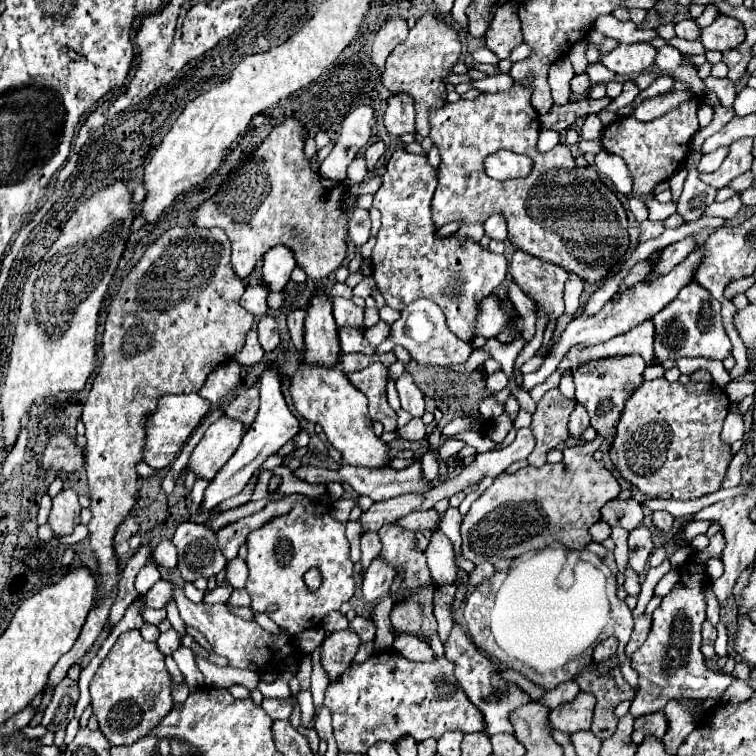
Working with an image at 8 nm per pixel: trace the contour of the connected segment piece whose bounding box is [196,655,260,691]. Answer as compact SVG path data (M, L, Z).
M196 655L196 663L198 669L204 673L206 677L206 685L210 687L232 687L232 685L244 685L246 689L254 691L258 687L260 675L256 671L250 669L234 669L234 667L216 667L210 661L202 659Z

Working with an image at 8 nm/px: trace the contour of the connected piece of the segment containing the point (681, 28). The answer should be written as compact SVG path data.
M684 19L684 21L676 23L676 25L674 25L674 31L676 31L678 37L682 37L682 39L690 39L690 41L700 37L700 27L696 25L694 19Z

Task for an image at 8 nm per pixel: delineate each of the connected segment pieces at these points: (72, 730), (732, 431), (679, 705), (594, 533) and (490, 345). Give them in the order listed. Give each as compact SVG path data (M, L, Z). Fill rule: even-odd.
M77 718L72 719L72 721L70 721L70 723L66 727L66 730L65 730L66 736L65 736L64 742L59 747L60 753L62 754L64 753L66 747L71 743L71 741L76 736L79 728L80 728L79 719Z
M734 401L730 405L728 415L726 415L724 429L722 429L722 441L724 443L734 443L734 441L744 437L744 417L740 415L738 407L740 407L740 401Z
M670 701L664 707L664 713L668 717L668 733L664 735L664 747L670 755L678 755L680 745L688 737L688 733L694 731L694 715L684 709L684 701Z
M604 521L596 522L590 529L592 541L602 543L610 537L611 527Z
M518 337L511 343L503 344L497 338L489 338L482 349L487 351L491 358L496 359L504 369L508 378L511 377L515 359L525 346L526 342Z

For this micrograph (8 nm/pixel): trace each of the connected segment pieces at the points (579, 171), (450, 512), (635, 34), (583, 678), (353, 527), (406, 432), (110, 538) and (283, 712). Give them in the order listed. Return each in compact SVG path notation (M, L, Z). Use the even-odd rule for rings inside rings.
M528 83L514 87L508 93L480 93L472 101L446 103L440 111L432 111L430 119L430 139L440 151L442 163L438 167L438 187L432 199L432 221L440 229L446 223L458 221L460 225L484 223L488 219L488 209L500 213L508 223L508 239L512 245L528 245L526 249L556 249L556 253L572 255L572 269L576 275L584 275L584 281L590 285L600 283L610 275L612 267L622 261L630 247L628 235L628 217L618 201L618 197L600 181L598 173L592 167L576 167L570 149L564 143L558 143L548 153L536 151L536 139L540 131L538 113L530 105L530 87ZM496 151L514 151L528 155L534 161L532 175L528 179L510 179L494 181L484 171L484 159Z
M449 507L443 514L440 522L440 530L452 541L456 555L461 555L462 538L460 524L462 516L458 508Z
M602 15L602 17L598 17L598 19L594 21L594 29L596 29L598 33L606 35L606 37L612 37L612 39L620 41L620 43L624 43L624 41L626 41L626 43L636 43L638 39L650 41L650 39L658 39L658 37L660 37L658 31L638 31L632 21L622 23L622 21L614 19L612 15Z
M614 655L608 661L592 663L576 677L576 683L584 693L592 693L598 701L590 731L602 741L608 739L618 725L618 721L614 719L616 705L634 699L634 689L626 683L620 673L618 657Z
M349 521L346 526L346 537L351 545L350 555L353 563L360 561L361 549L360 539L364 530L358 521Z
M413 417L412 421L410 421L404 429L398 429L398 435L400 435L402 439L410 439L410 441L424 439L424 437L426 437L426 425L422 423L421 418Z
M172 227L148 247L110 303L102 339L102 363L82 413L88 439L86 475L92 499L88 529L98 561L94 605L98 599L112 595L120 581L114 533L138 501L140 475L136 465L144 461L144 419L156 411L160 395L198 393L208 373L244 347L246 333L254 321L238 303L244 287L246 283L236 279L232 271L230 241L224 231ZM158 299L168 299L172 305L162 311L158 309Z
M264 699L262 709L266 715L270 715L274 721L276 719L290 719L292 713L292 699Z

